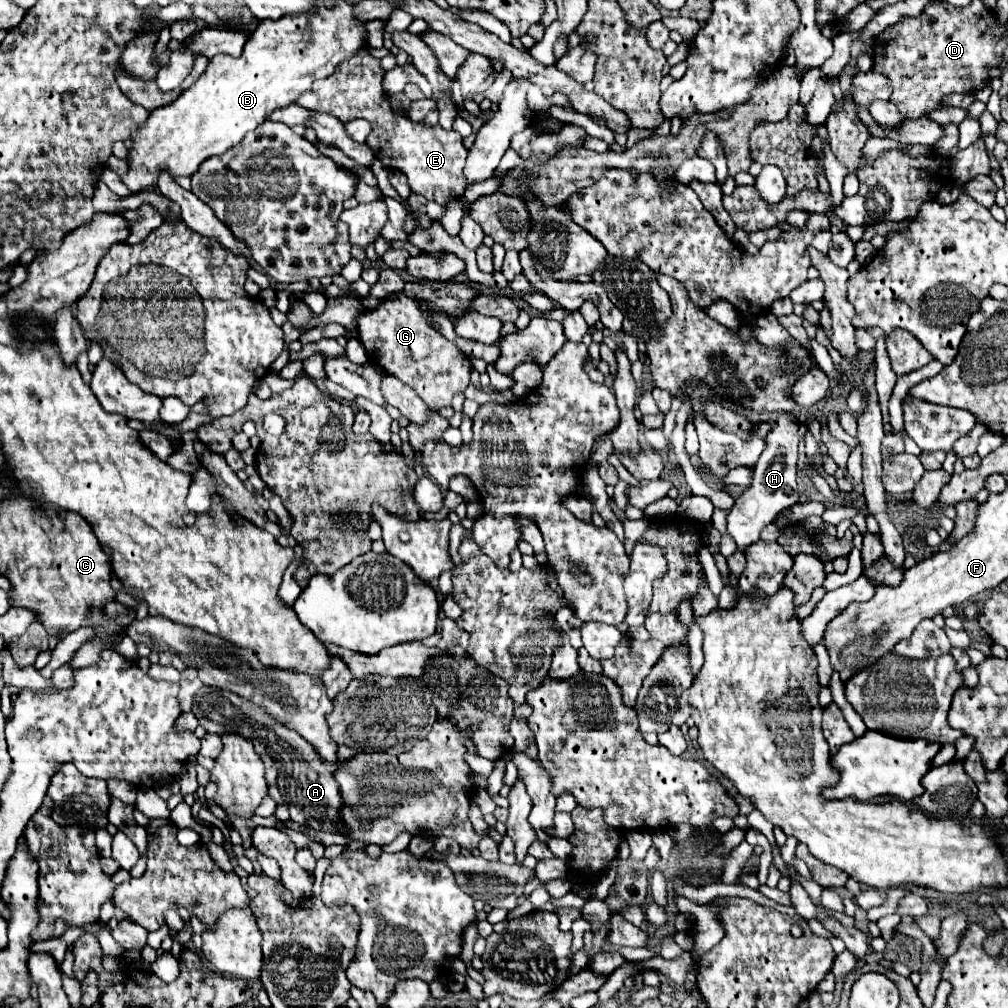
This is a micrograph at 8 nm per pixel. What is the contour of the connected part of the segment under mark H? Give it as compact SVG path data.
M780 415L776 427L764 437L766 447L754 467L752 485L736 499L732 511L728 513L728 531L740 549L746 549L760 539L762 527L774 521L774 517L798 503L796 485L796 463L798 463L798 423L792 415Z

